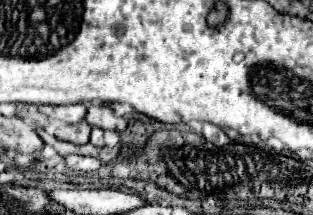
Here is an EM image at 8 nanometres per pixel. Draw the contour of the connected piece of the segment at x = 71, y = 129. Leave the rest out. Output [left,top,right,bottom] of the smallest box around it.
[56,120,90,144]

